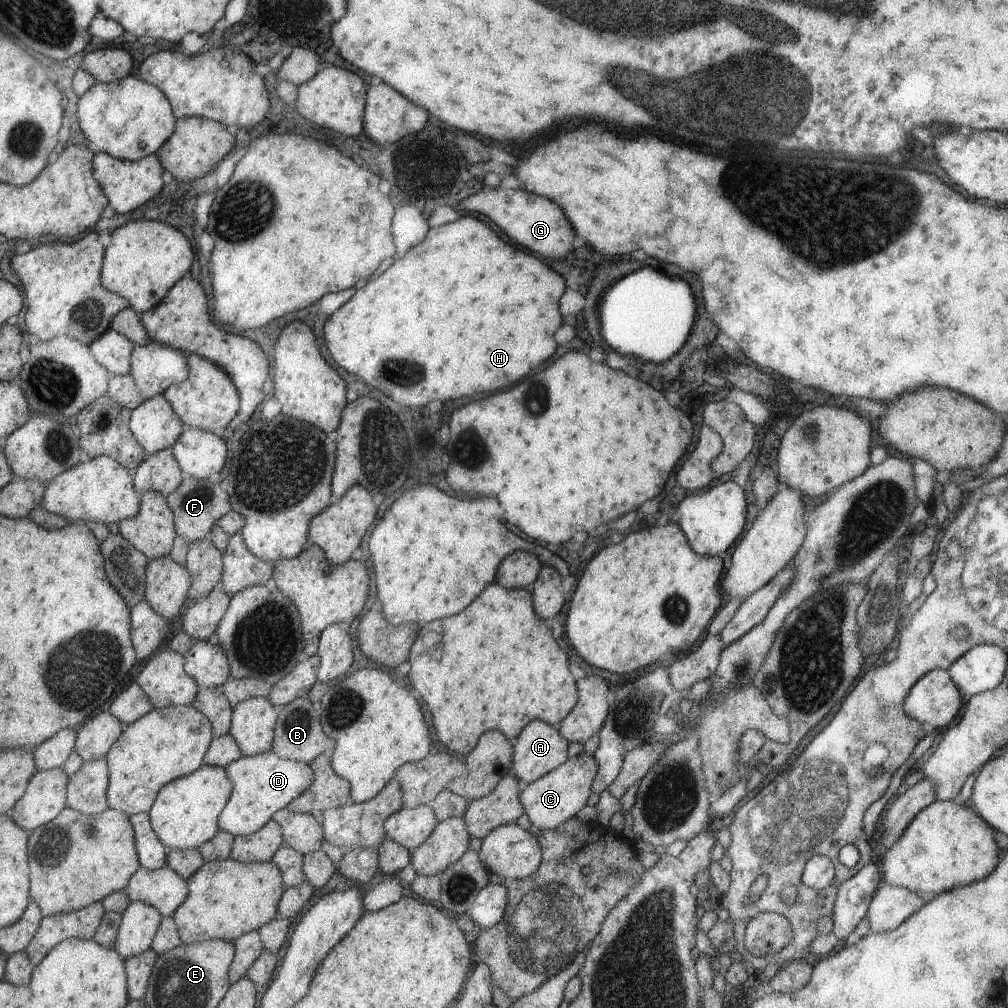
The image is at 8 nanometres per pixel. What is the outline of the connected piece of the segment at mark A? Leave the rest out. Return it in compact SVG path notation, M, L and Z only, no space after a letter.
M541 720L527 722L513 743L513 756L511 758L511 774L521 785L530 784L560 766L568 760L567 748L569 743L558 732L557 726L550 726Z

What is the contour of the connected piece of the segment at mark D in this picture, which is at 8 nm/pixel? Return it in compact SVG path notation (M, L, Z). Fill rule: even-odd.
M273 751L238 758L224 766L227 778L232 784L229 798L217 817L218 828L232 835L250 835L259 830L279 809L299 796L313 780L313 773L307 763L282 759Z

